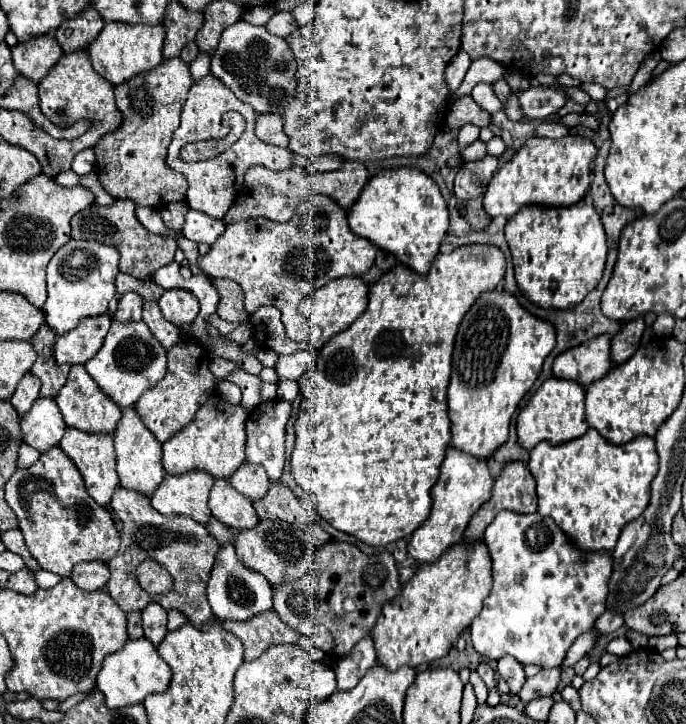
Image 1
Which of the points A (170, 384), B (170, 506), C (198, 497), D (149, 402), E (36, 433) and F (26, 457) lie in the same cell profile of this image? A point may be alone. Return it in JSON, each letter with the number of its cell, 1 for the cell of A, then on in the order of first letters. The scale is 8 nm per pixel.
{"A":1,"B":2,"C":2,"D":1,"E":3,"F":4}

